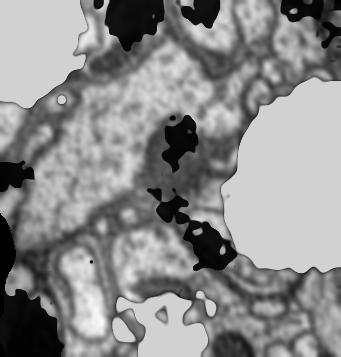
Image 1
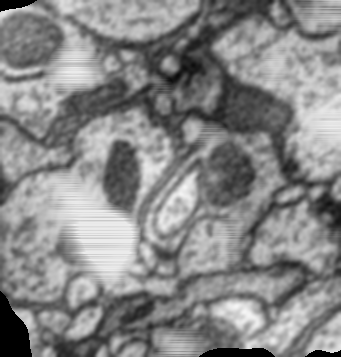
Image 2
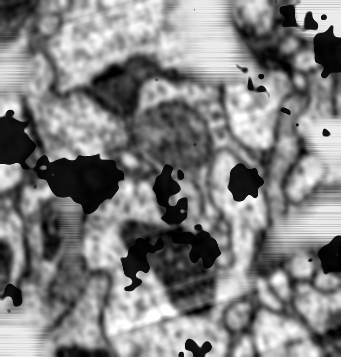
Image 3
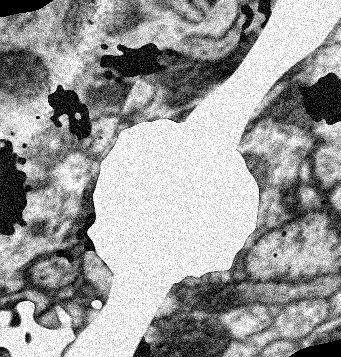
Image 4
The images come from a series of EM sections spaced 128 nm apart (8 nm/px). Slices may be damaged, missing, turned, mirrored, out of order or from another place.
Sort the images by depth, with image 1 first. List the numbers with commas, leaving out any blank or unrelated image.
1, 2, 3, 4

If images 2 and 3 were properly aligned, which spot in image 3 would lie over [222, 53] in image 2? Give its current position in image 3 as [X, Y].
[57, 98]

